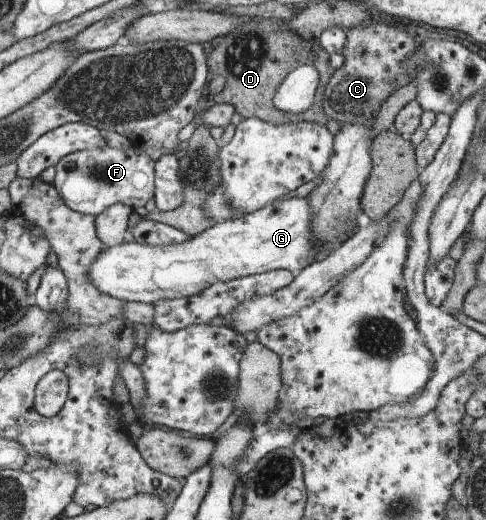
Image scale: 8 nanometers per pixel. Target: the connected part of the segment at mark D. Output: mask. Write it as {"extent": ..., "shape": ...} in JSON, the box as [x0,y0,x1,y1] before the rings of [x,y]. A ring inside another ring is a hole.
{"extent":[208,18,336,125],"shape":[[[255,18],[224,36],[222,42],[213,50],[214,52],[208,54],[208,66],[212,67],[213,75],[224,76],[227,82],[225,88],[214,95],[215,103],[230,103],[244,119],[256,117],[276,125],[299,121],[326,125],[328,122],[329,118],[322,108],[322,99],[326,85],[336,70],[330,65],[330,53],[321,47],[318,40],[306,41],[296,36],[280,20]],[[300,65],[312,65],[318,71],[320,82],[318,82],[314,104],[312,108],[300,114],[282,112],[274,106],[274,95],[284,78]]]}

